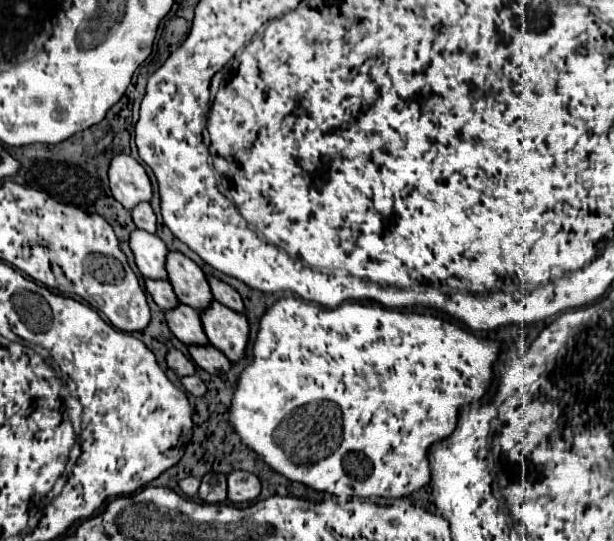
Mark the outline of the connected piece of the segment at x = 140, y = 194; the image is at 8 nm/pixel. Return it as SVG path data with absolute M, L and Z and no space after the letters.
M115 155L109 165L109 181L111 181L111 193L113 197L125 207L131 209L135 203L151 201L153 187L151 181L131 155Z

